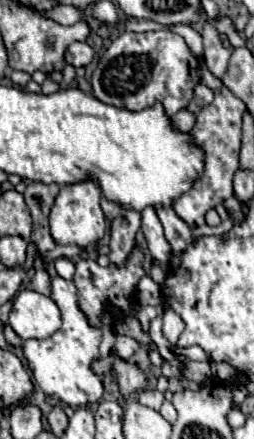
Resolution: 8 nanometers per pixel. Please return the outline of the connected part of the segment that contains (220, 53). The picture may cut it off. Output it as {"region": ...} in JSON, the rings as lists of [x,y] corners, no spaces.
{"region":[[[205,20],[203,22],[201,36],[203,36],[203,46],[205,46],[203,58],[205,58],[207,68],[211,70],[213,76],[223,76],[225,70],[227,70],[227,58],[231,54],[231,48],[225,48],[221,44],[219,32],[215,28],[215,20]]]}

